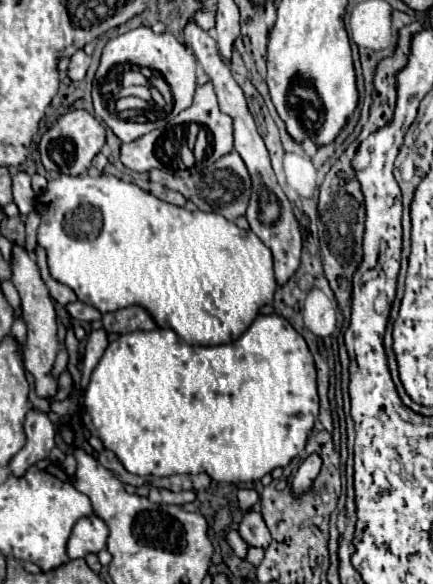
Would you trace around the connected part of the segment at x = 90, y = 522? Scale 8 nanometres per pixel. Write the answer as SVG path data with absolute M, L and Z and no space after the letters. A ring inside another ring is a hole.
M92 513L90 517L82 517L74 525L72 535L68 539L68 557L78 559L86 557L86 553L98 553L106 547L106 539L108 527L98 515Z

